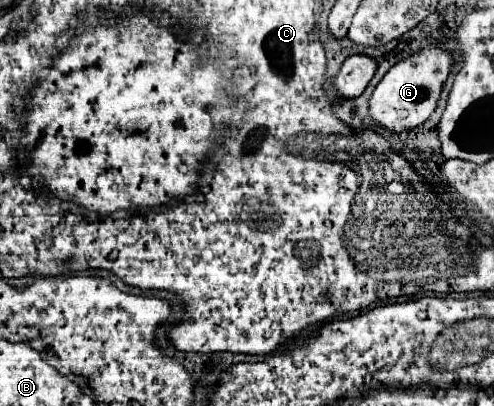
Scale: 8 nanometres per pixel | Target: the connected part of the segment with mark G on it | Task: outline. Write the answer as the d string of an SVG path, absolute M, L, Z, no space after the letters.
M425 47L421 51L417 51L411 59L405 59L401 63L397 63L395 67L391 67L385 77L379 81L379 85L375 87L371 99L369 99L369 115L371 119L399 135L405 137L409 131L413 131L417 125L425 123L429 119L429 115L435 111L439 93L441 93L441 85L449 75L453 57L439 49L439 47Z

